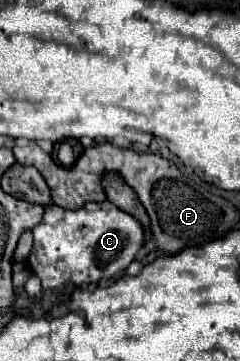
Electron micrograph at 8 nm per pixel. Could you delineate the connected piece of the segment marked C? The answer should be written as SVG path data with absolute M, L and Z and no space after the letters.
M110 201L86 203L76 211L48 205L42 223L36 225L32 233L34 247L28 265L46 291L64 291L66 283L82 287L88 283L100 283L102 279L114 279L134 261L134 255L144 243L140 223L132 215L116 209Z

